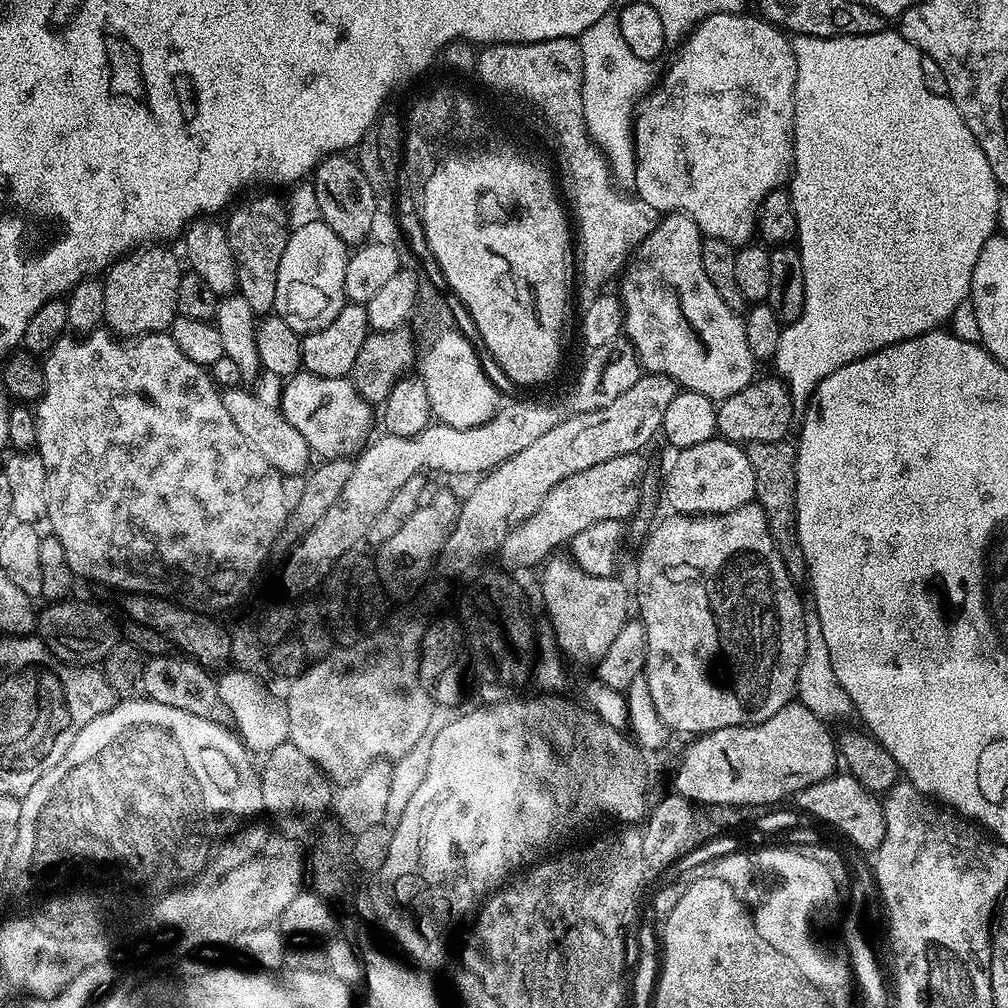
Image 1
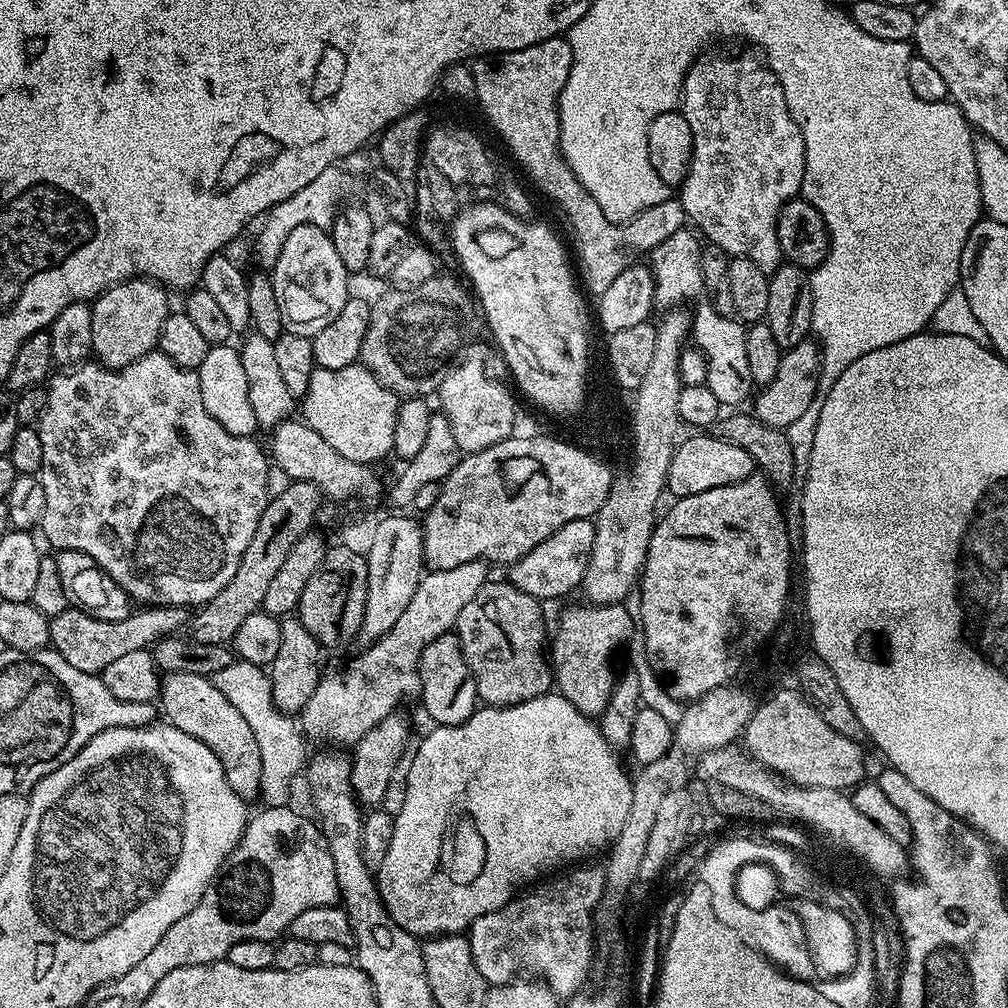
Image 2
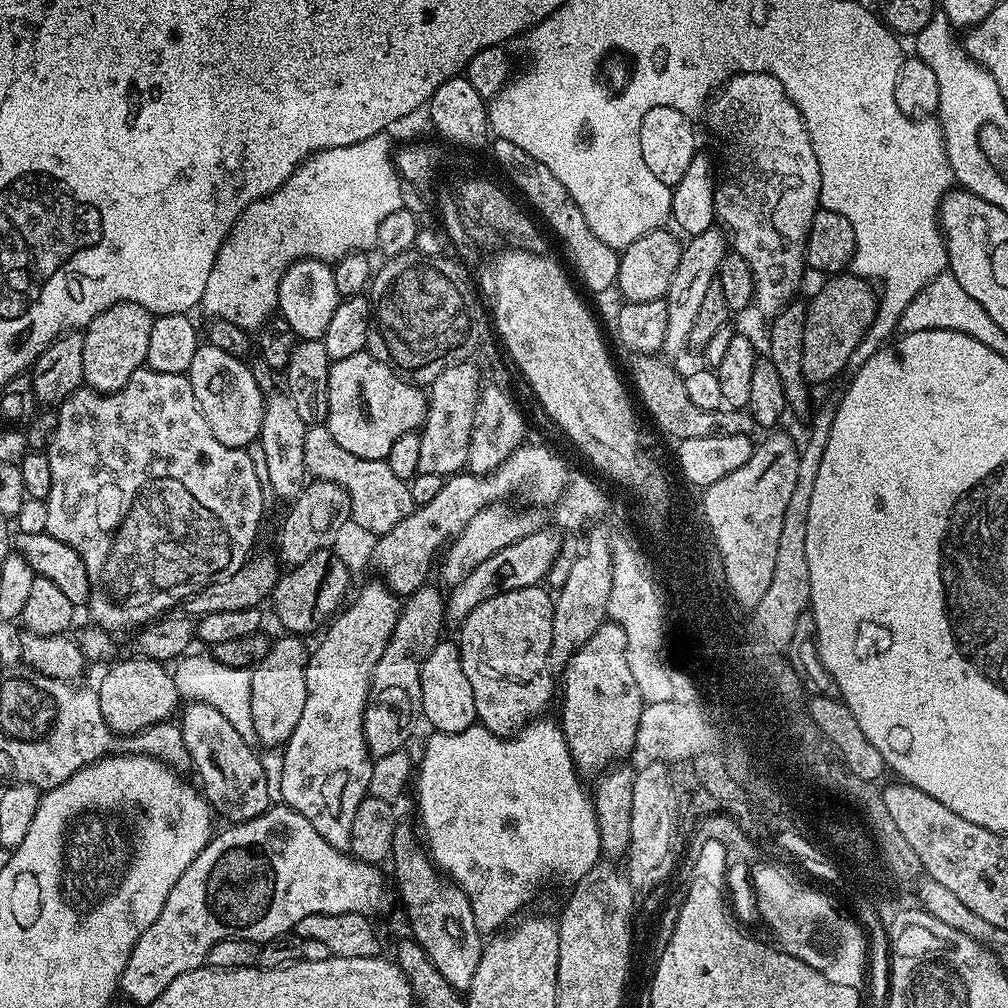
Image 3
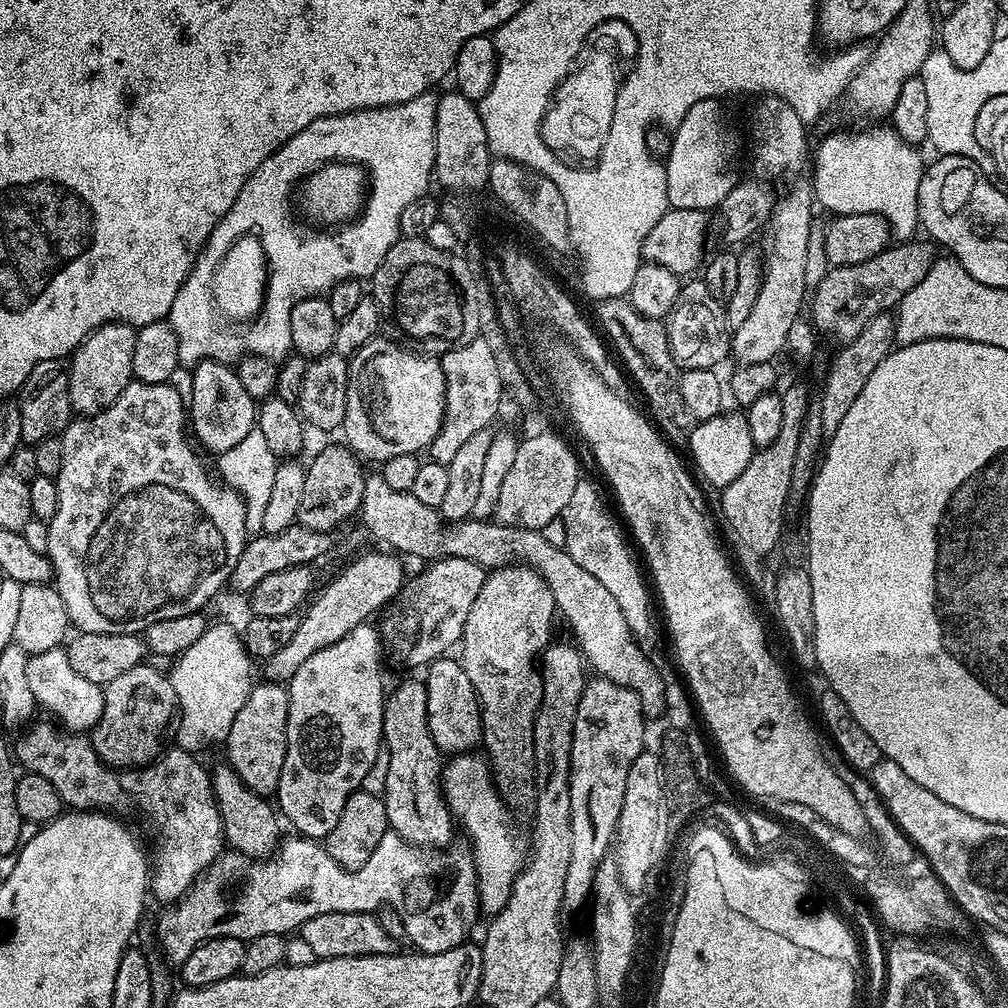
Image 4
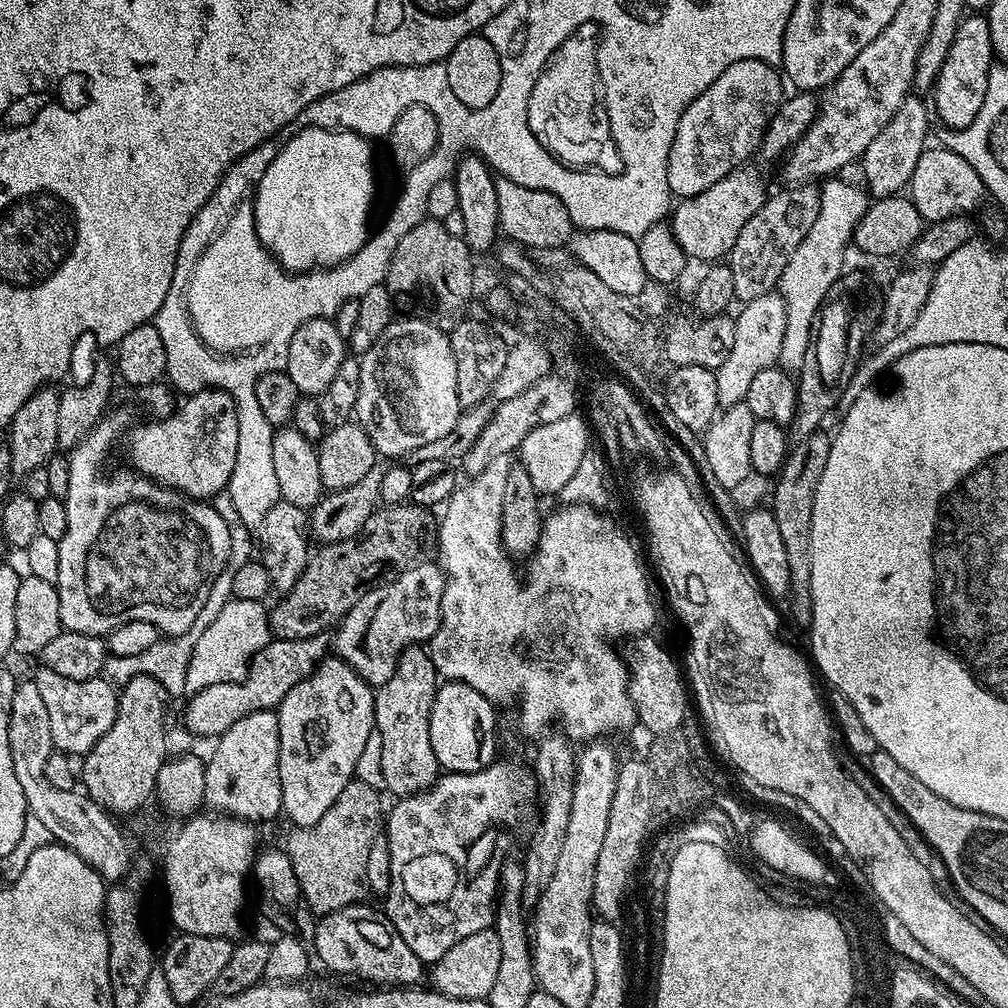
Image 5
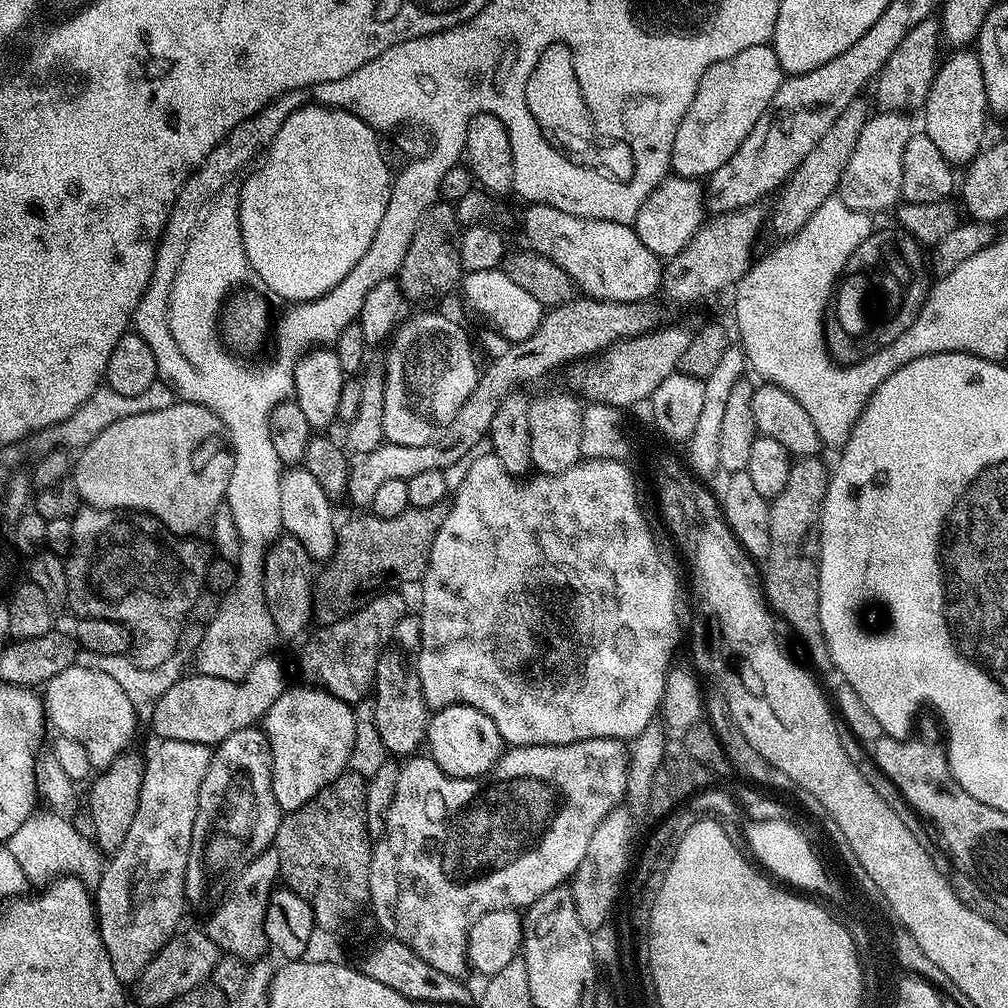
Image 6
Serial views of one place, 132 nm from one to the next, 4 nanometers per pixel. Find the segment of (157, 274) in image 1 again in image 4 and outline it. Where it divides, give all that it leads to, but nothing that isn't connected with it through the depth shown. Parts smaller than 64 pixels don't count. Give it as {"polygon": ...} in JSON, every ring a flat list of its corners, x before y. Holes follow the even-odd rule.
{"polygon":[[104,324,96,328,72,353,70,370,70,406,77,417,97,416,128,389,134,377,134,342,137,329,131,324]]}

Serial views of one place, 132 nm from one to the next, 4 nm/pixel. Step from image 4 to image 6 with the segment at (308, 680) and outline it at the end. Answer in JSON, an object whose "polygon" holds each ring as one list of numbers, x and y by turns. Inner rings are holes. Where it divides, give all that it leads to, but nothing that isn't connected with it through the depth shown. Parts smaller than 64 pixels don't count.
{"polygon":[[315,686,285,687,262,721,268,755,272,757,272,789,281,813,306,806,348,768,354,746,356,714,353,705]]}

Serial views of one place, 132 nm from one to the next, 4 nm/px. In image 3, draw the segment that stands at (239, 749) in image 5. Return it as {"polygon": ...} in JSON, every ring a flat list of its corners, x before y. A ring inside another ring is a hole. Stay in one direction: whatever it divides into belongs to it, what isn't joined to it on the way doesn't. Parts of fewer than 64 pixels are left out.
{"polygon":[[284,634,281,635,281,640,278,638,272,640,270,650,266,654,266,658,262,658,262,662,258,662,255,668,251,669,252,681,250,682,250,712,254,718,254,730,256,731,256,740,259,743,264,743,265,749,272,750,277,746,283,746,288,743,290,734,294,734,294,726,298,726,298,718,302,718,302,710,306,707,306,666,308,665,308,657,310,655,309,645,304,645,299,635]]}

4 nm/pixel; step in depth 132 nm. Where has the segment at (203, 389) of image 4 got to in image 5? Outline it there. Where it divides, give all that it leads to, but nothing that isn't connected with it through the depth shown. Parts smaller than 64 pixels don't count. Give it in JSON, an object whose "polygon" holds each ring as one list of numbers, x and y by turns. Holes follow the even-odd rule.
{"polygon":[[220,388,193,392,185,400,169,416,153,419,153,424,140,424,127,433,128,460,147,480,208,502,218,491,227,489,234,474,238,454,236,403]]}

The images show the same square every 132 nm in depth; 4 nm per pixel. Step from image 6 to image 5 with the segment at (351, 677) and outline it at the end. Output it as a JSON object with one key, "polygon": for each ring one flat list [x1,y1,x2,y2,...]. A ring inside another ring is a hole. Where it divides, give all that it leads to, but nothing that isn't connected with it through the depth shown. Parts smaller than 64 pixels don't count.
{"polygon":[[418,562,393,580,370,590,334,629,336,637,331,637,331,651,346,661,373,689,390,682,390,674,394,674,400,655,410,647,431,641,440,625,444,571,439,563,424,563]]}

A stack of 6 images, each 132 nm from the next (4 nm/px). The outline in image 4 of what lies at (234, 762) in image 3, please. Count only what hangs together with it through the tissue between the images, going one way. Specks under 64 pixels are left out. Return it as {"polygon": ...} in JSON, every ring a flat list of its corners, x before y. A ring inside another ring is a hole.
{"polygon":[[221,762,216,769,214,767,211,769,210,775,212,792,216,796,216,805,222,818,227,847,241,852,243,856,253,858,267,858,273,855,278,847,278,841,281,839,281,821,278,819,277,809,273,805,272,809,265,797,250,790,250,786,246,786,246,782,242,782,242,778,238,778,238,774,231,764]]}

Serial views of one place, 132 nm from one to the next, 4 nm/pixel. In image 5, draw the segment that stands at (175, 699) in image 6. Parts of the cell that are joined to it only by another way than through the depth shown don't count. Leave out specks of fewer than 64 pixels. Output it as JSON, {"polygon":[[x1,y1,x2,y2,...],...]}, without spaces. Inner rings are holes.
{"polygon":[[327,635,301,640,269,640,248,663,248,673,244,680,237,684,224,682,206,686,187,697,188,705,184,708,185,726,196,736,218,738,223,732,230,730,230,726,234,726,238,718,275,709,286,698,286,694,290,694,290,690,294,690,294,686,298,686,300,680,305,680,316,665,325,659,329,648,330,640]]}

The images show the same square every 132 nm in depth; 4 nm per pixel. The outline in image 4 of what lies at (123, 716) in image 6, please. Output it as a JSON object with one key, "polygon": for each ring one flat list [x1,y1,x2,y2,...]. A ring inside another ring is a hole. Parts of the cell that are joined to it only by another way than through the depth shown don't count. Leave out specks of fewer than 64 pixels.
{"polygon":[[63,647,54,650,42,650,42,654,29,656,26,662,26,675,30,681,30,690,34,693,37,705,45,708,69,732,87,733,95,728,102,718,104,689,77,671,70,668,67,651]]}

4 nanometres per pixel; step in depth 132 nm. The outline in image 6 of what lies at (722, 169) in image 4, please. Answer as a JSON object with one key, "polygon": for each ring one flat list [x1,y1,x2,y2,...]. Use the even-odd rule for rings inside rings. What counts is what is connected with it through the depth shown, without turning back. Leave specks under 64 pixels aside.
{"polygon":[[771,43,755,44,734,58,714,62,702,74,694,102,686,110,686,118,678,122,672,147,671,171,678,176,707,178,722,162,730,162,730,154,746,142,746,134,754,130,758,118,764,116,778,86,786,75,780,68,778,56]]}

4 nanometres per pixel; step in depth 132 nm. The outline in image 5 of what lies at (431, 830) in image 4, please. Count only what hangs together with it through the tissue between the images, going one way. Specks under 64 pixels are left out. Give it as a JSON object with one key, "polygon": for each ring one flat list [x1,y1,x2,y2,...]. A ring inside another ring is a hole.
{"polygon":[[413,646,405,650,398,658,398,666,394,674,390,674,390,682,375,689,376,694,376,727,374,729,382,738,382,778,384,788,393,792,393,797,403,798,425,792,432,787,438,773,440,763,434,758,434,746,430,746,430,710,434,706,438,677,431,655,423,647]]}

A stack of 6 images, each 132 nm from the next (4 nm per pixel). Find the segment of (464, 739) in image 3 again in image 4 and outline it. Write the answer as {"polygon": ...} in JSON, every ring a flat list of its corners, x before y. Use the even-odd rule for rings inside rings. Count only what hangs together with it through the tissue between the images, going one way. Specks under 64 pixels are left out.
{"polygon":[[456,754,443,765,442,787,444,801,453,817,464,823,468,840,472,843,470,859,476,869,476,887,480,893,480,907,489,917,498,915,512,894,512,887,526,865,526,840,512,825,510,811,496,788,494,773,485,757,477,754]]}

